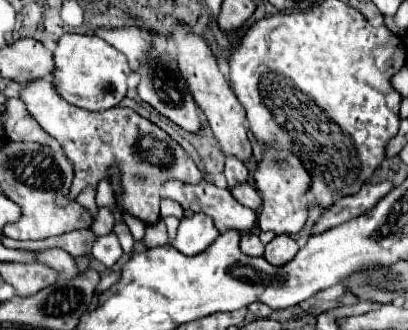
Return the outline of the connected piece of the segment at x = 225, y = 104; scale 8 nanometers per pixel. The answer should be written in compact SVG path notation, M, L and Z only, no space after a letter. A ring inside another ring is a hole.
M177 24L171 30L171 40L177 44L177 56L179 56L179 68L181 72L187 76L187 84L189 90L193 92L193 98L197 102L197 106L203 110L203 114L207 116L207 122L219 142L219 146L223 148L225 156L235 156L241 162L247 162L253 154L251 154L251 144L247 140L247 126L245 126L245 110L243 106L237 102L233 90L229 88L227 78L221 74L213 52L209 50L207 42L191 32L191 28L187 28L185 24Z

